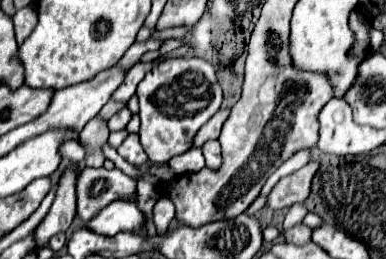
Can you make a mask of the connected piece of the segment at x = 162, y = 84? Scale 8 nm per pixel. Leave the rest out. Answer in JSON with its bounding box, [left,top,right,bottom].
[139,57,223,163]

